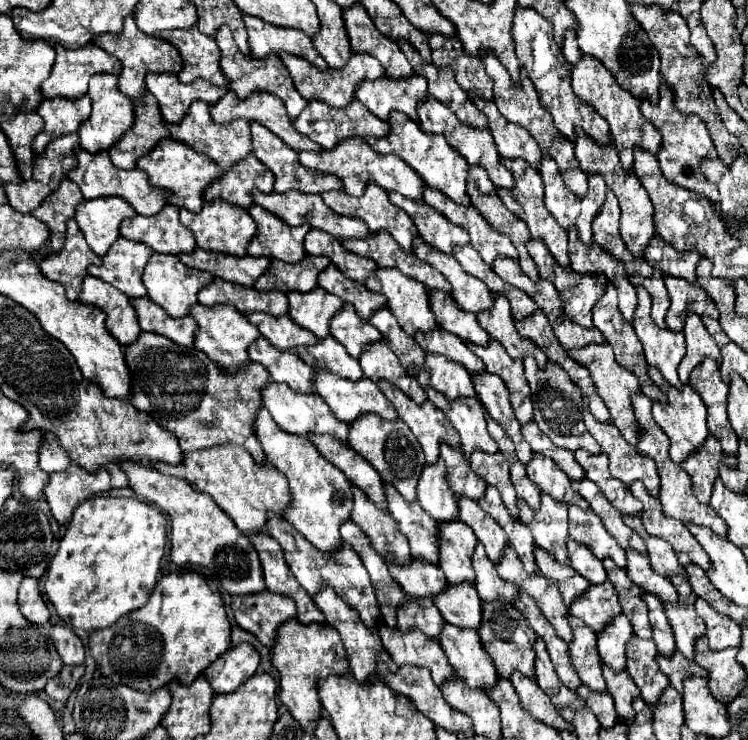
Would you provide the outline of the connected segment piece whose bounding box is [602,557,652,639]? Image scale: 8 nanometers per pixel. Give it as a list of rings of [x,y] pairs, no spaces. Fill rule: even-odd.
[[[604,557],[602,563],[608,573],[608,579],[612,581],[612,585],[618,591],[622,615],[626,615],[634,627],[634,635],[642,637],[642,639],[650,639],[652,627],[648,623],[648,609],[644,605],[642,591],[638,589],[638,585],[632,585],[632,581],[628,581],[628,575],[624,573],[624,569],[620,569],[612,559]]]

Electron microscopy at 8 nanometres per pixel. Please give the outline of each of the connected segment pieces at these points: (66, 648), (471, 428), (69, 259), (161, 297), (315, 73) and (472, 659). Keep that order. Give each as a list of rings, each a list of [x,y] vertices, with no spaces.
[[[54,627],[50,637],[52,637],[64,665],[82,665],[84,663],[84,645],[72,629]]]
[[[424,389],[428,401],[432,401],[456,427],[460,435],[460,447],[466,457],[472,455],[474,447],[484,449],[486,453],[496,453],[498,445],[490,437],[486,429],[486,419],[482,405],[476,397],[460,397],[456,401],[450,401],[444,397],[444,393],[438,393],[436,389]]]
[[[74,219],[66,221],[66,241],[58,253],[40,259],[40,271],[50,281],[60,283],[66,289],[70,301],[78,301],[80,281],[86,277],[88,265],[98,265],[100,257],[88,247],[82,231]]]
[[[154,253],[148,259],[148,265],[144,267],[144,275],[142,275],[142,283],[148,291],[148,297],[160,305],[170,317],[184,317],[184,313],[190,313],[190,307],[194,303],[198,303],[198,291],[206,285],[212,283],[212,275],[204,273],[200,269],[192,269],[186,267],[184,263],[180,263],[180,259],[174,257],[166,257],[160,253]]]
[[[280,53],[280,59],[284,61],[286,69],[290,71],[290,77],[294,79],[294,87],[296,91],[304,97],[304,99],[320,99],[326,101],[332,107],[344,107],[352,101],[354,97],[354,89],[362,79],[378,79],[384,75],[384,69],[380,69],[380,61],[376,61],[376,57],[368,57],[368,53],[352,53],[350,61],[342,67],[342,69],[326,69],[320,71],[318,67],[314,67],[312,63],[296,57],[296,55],[288,55],[288,53]]]
[[[442,625],[438,637],[450,665],[456,675],[464,677],[474,689],[486,689],[496,683],[496,667],[480,643],[480,637],[472,629],[460,629],[454,625]]]

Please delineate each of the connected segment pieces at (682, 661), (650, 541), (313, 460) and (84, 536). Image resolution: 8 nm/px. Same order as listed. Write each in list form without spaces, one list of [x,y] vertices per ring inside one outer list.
[[[678,649],[674,651],[672,657],[656,657],[658,665],[660,665],[660,671],[666,673],[666,677],[670,679],[670,685],[680,691],[682,689],[682,681],[686,675],[698,675],[698,677],[704,677],[704,667],[700,667],[696,661],[690,661],[686,659]]]
[[[634,517],[634,531],[644,539],[646,549],[648,549],[648,557],[652,563],[652,569],[664,577],[676,573],[676,575],[684,575],[684,569],[680,569],[680,563],[676,559],[676,553],[672,549],[672,545],[668,545],[666,541],[652,537],[646,533],[642,521],[638,517]]]
[[[260,407],[254,417],[254,435],[266,453],[266,461],[280,469],[288,479],[292,501],[284,509],[282,517],[294,525],[314,547],[322,551],[336,549],[342,543],[338,529],[352,511],[350,481],[344,477],[344,473],[340,473],[340,469],[324,459],[324,455],[306,437],[282,431],[266,407]]]
[[[92,497],[84,501],[70,525],[66,527],[66,535],[60,541],[60,547],[48,567],[44,591],[54,605],[58,617],[74,627],[84,631],[106,629],[126,613],[140,609],[148,603],[148,597],[156,585],[160,573],[160,559],[164,555],[166,545],[166,519],[164,515],[140,501],[140,499],[126,499],[126,497]]]

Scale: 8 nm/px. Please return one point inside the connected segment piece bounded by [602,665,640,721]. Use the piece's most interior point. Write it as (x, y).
(623, 690)

